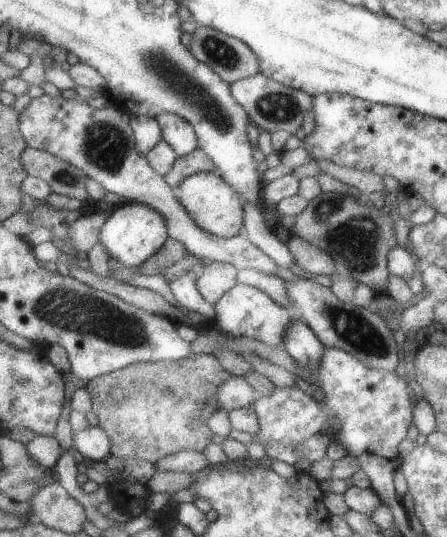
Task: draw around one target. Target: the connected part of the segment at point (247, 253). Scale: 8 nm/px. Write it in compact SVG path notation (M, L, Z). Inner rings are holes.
M44 94L42 97L34 98L32 103L19 115L21 130L28 140L29 147L40 148L44 151L53 153L56 157L69 161L72 165L83 169L89 178L94 179L108 192L115 193L124 199L125 202L146 204L156 208L166 219L169 227L169 237L181 241L190 254L204 259L205 262L228 262L235 265L238 269L251 269L273 278L280 277L280 266L267 254L254 245L246 231L241 231L238 235L225 238L212 235L209 231L201 228L184 204L174 197L172 186L168 180L157 173L151 166L147 156L142 155L136 147L136 138L132 129L132 116L121 110L116 105L110 105L107 108L96 109L90 107L86 100L70 100L59 97L52 97Z

